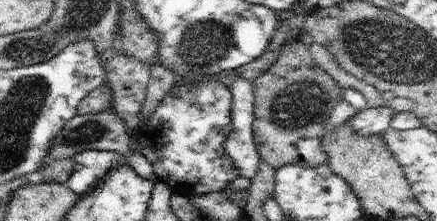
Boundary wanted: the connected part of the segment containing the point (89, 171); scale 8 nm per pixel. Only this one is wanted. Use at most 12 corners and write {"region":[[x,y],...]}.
{"region":[[87,150],[73,158],[66,185],[79,195],[94,189],[121,153]]}

